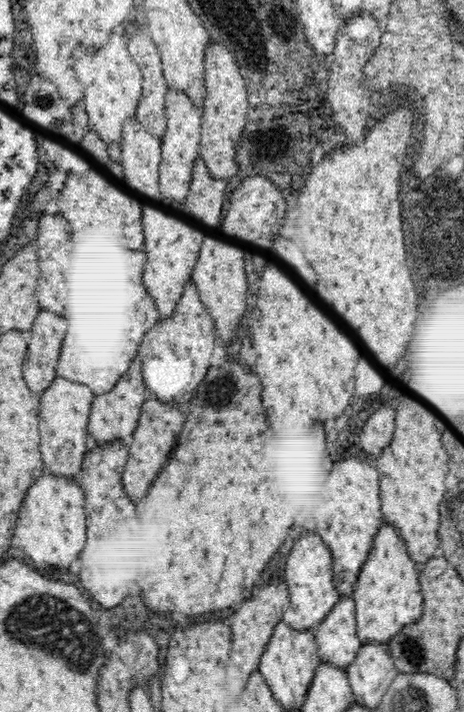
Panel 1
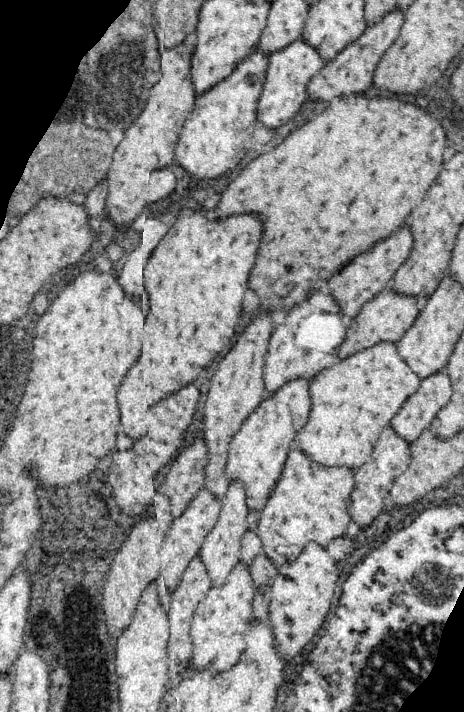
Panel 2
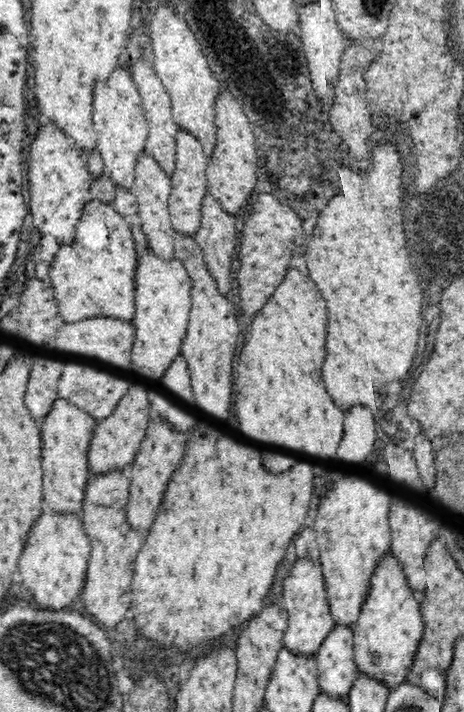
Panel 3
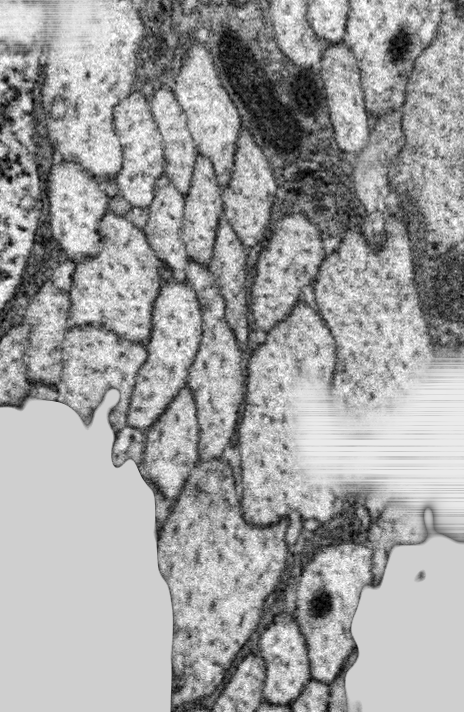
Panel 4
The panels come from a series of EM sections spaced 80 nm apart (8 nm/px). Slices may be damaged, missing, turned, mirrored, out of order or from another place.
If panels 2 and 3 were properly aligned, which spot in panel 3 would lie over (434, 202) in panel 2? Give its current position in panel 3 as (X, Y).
(125, 554)

